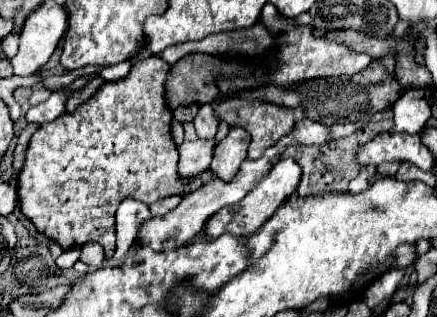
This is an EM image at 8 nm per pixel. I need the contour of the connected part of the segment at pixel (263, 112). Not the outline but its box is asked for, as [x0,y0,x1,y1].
[214,98,294,158]

